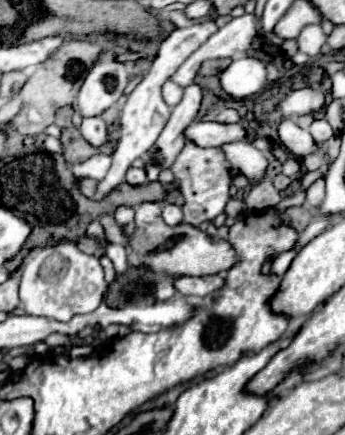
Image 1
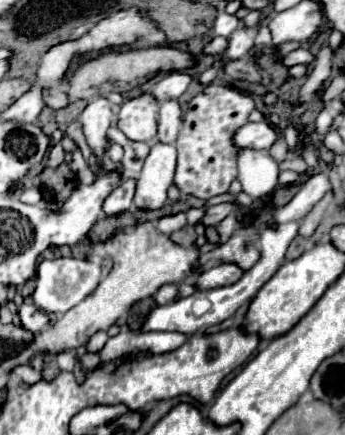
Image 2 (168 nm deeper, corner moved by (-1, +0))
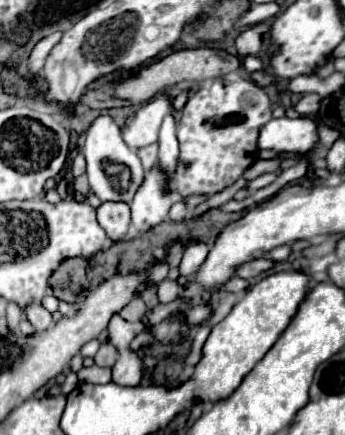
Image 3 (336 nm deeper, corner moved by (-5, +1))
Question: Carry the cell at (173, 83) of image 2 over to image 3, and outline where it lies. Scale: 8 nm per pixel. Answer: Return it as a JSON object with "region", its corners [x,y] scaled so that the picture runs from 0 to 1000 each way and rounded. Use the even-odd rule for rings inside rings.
{"region":[[[455,221],[432,230],[420,244],[397,248],[357,290],[357,322],[380,345],[403,345],[455,326],[455,308],[472,271],[496,257],[496,239],[484,221]]]}

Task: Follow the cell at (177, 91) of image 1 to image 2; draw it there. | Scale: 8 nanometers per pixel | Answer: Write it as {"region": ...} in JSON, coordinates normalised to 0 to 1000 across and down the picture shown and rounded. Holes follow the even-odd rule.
{"region":[[[490,228],[467,241],[461,251],[461,310],[455,320],[461,324],[478,324],[478,329],[501,329],[513,320],[513,306],[519,306],[519,292],[525,292],[525,241],[513,228]]]}

